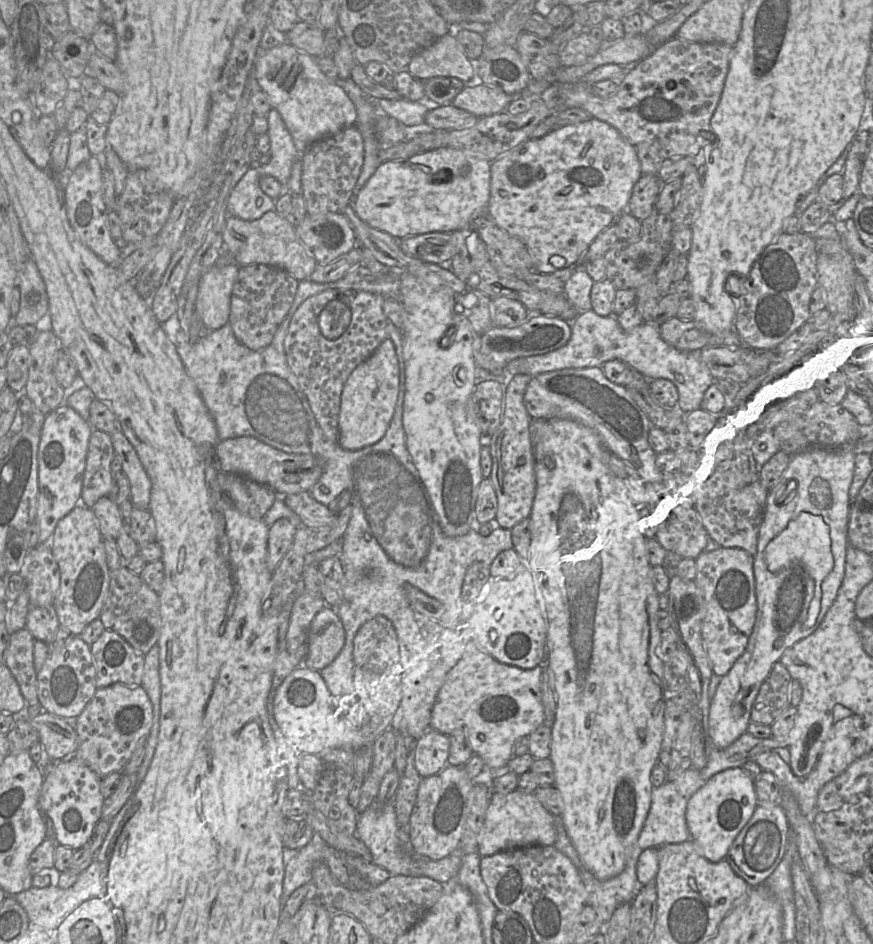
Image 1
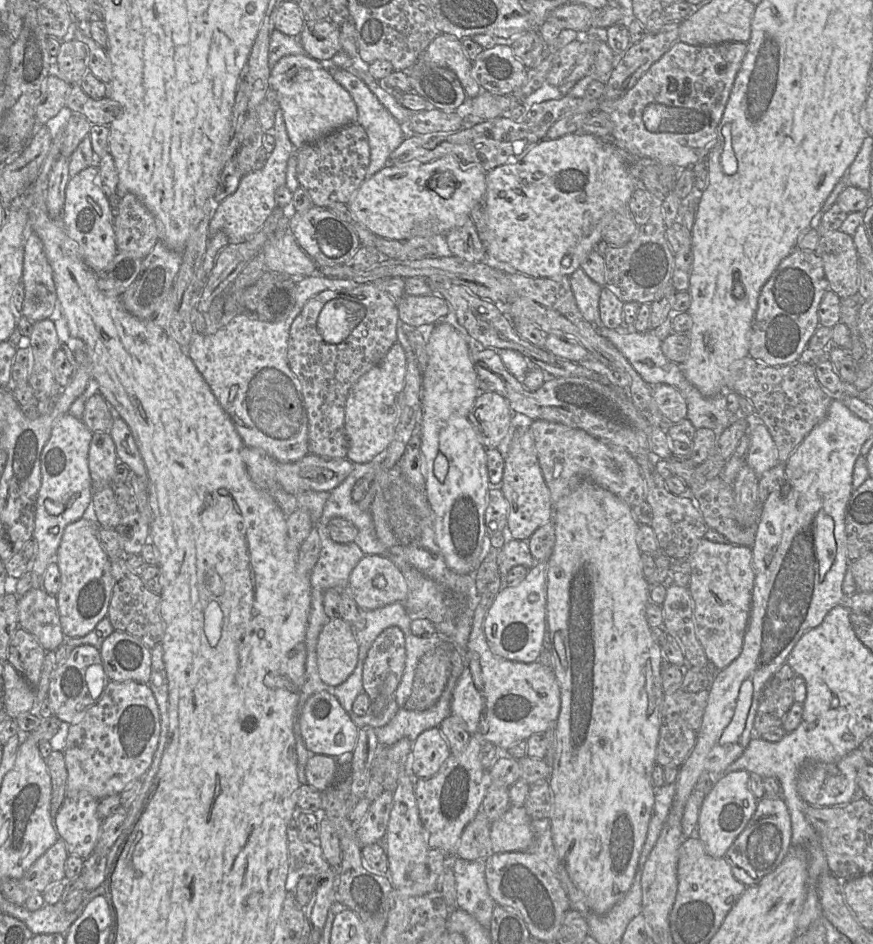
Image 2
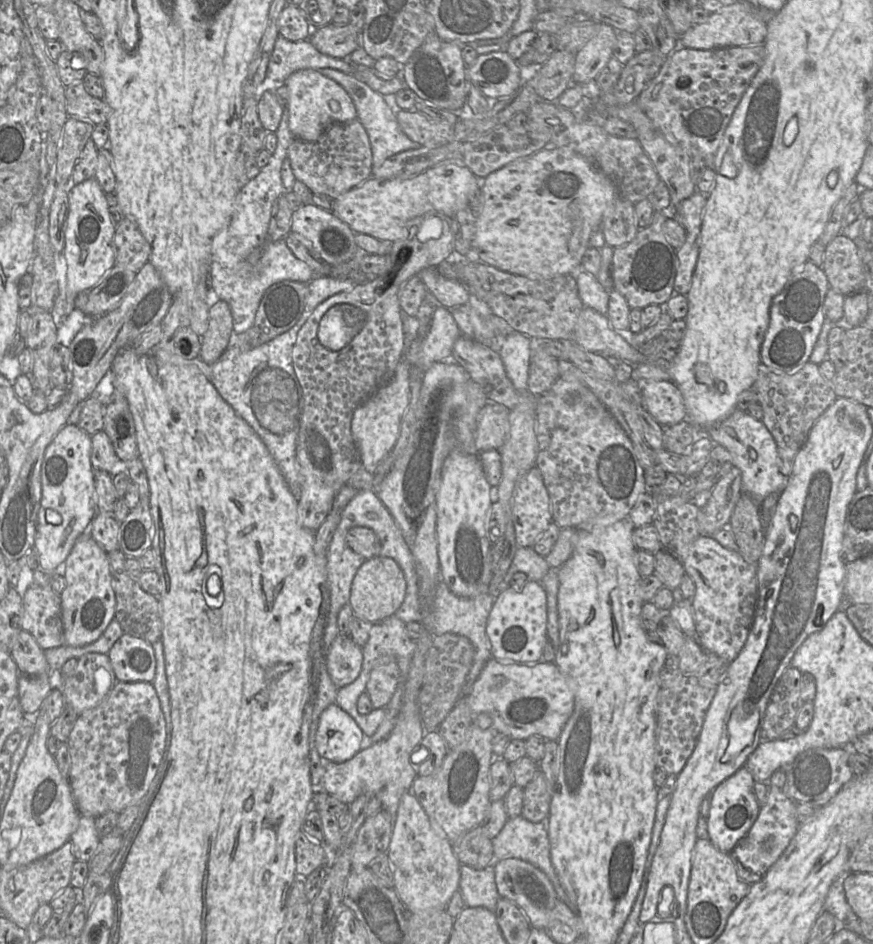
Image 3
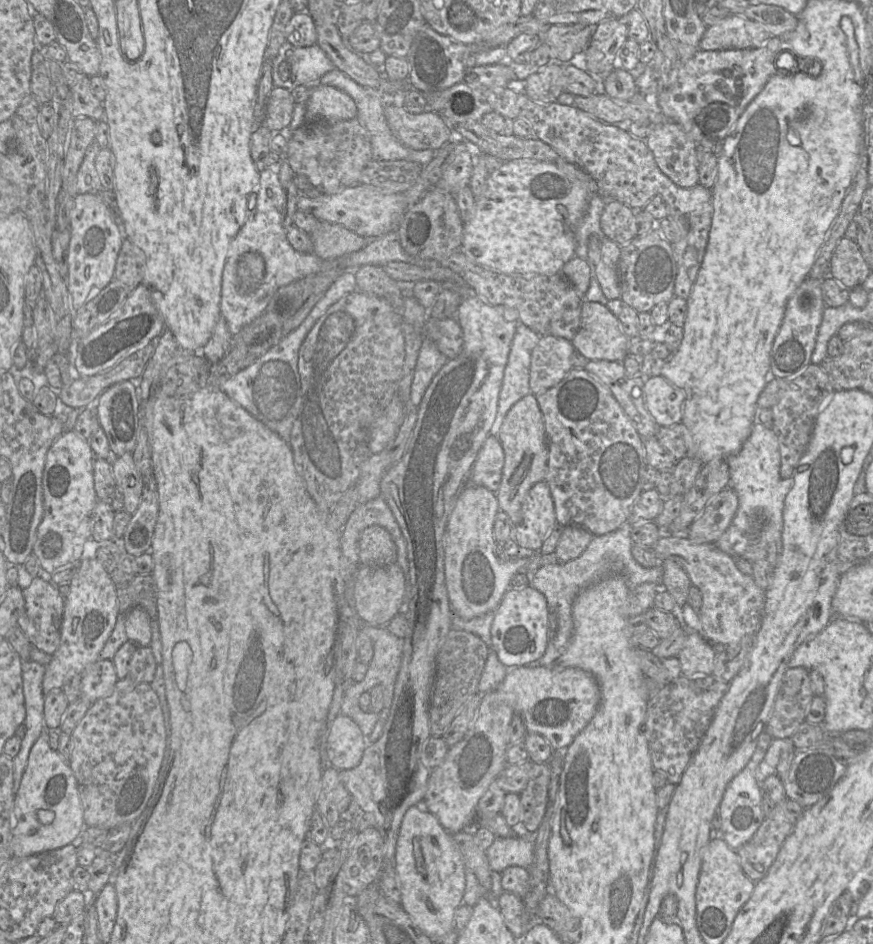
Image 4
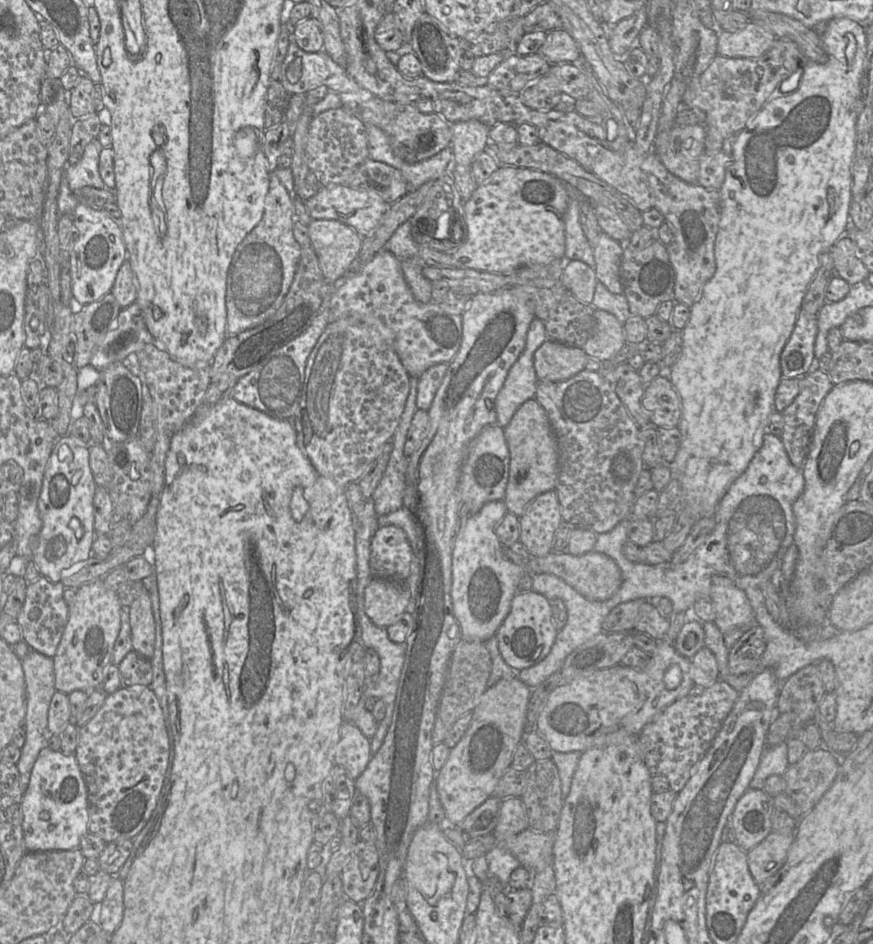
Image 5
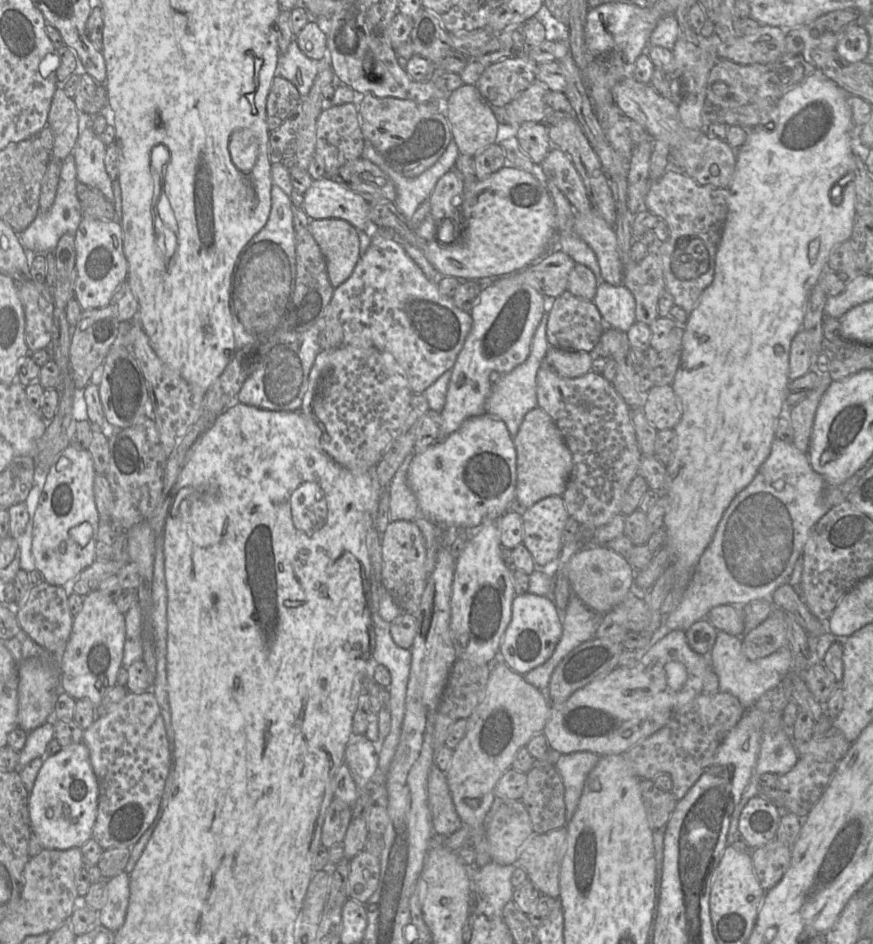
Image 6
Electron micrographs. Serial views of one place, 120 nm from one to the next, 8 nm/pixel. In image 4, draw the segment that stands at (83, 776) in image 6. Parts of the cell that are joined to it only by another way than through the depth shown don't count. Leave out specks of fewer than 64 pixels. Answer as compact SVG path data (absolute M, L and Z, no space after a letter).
M46 729L30 751L15 794L11 841L13 857L27 857L77 843L85 828L76 777L69 762L50 747L49 730Z

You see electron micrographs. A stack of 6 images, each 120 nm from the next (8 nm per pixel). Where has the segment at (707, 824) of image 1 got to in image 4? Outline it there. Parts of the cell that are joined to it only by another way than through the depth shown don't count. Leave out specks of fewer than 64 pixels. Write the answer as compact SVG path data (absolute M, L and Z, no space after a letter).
M764 730L757 740L756 749L747 765L729 782L718 807L718 816L721 820L720 834L727 844L738 850L755 834L765 815L762 806L761 784L756 779L756 768L763 760L773 738Z

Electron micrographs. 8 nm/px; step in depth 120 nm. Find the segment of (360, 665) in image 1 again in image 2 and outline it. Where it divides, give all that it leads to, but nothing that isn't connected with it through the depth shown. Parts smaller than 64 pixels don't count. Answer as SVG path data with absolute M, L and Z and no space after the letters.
M398 627L385 629L372 643L363 666L363 689L371 701L394 697L406 661L405 636Z

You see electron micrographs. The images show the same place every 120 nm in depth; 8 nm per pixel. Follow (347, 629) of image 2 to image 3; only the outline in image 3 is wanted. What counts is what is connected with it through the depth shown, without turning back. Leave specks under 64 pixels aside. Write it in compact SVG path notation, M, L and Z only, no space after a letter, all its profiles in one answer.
M338 634L325 655L325 666L335 686L341 688L355 681L362 664L362 648L350 636Z

